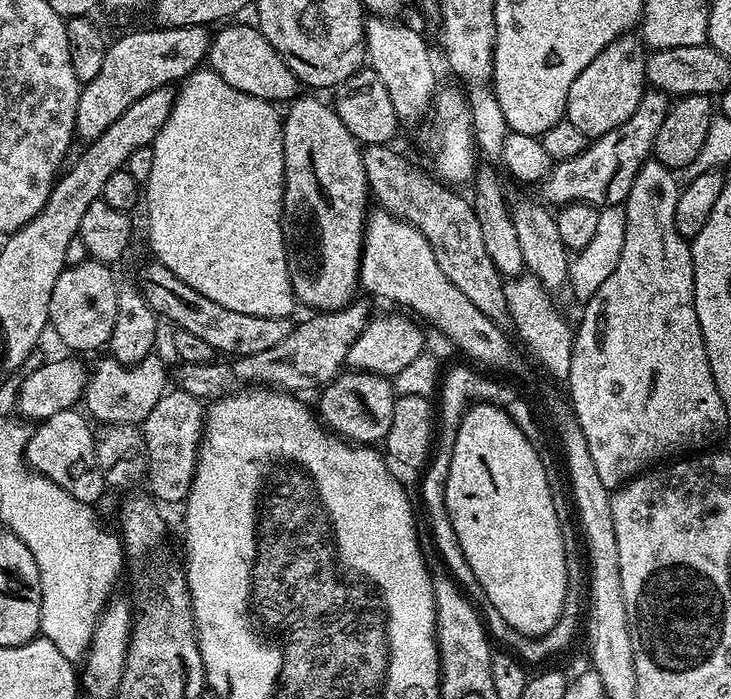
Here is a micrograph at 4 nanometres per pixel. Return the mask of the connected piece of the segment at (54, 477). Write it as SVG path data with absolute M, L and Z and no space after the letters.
M73 407L39 421L28 437L24 458L29 468L41 472L43 476L50 478L50 482L62 486L62 490L66 490L74 498L95 505L96 499L106 492L104 471L98 466L93 425L86 419L83 411L78 411Z

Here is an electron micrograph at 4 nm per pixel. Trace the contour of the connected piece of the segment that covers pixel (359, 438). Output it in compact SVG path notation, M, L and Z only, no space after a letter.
M344 370L331 384L323 385L320 394L318 416L329 432L349 442L372 446L383 441L390 430L390 418L394 414L397 395L389 377L363 370Z

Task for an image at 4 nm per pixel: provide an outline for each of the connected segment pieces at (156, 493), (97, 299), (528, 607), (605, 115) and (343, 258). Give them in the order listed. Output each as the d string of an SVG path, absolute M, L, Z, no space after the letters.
M169 390L162 398L158 398L158 406L154 406L154 410L150 410L150 414L144 419L142 431L146 446L147 491L161 505L179 505L188 497L196 473L205 415L206 408L201 397L186 394L183 390Z
M89 258L77 265L65 266L62 274L58 274L58 282L54 282L54 290L50 294L48 307L48 322L51 331L56 331L56 336L76 354L82 352L96 352L107 345L110 334L114 334L114 318L118 318L118 294L120 288L116 284L116 276L107 263Z
M473 404L460 418L460 425L456 427L454 438L454 454L450 458L450 470L446 478L444 491L444 505L450 514L450 522L454 526L454 534L458 534L458 546L462 546L462 554L466 554L466 562L470 570L474 570L474 578L478 578L478 586L490 598L490 606L498 610L500 619L506 621L511 628L518 630L523 636L538 637L548 633L563 614L563 603L567 594L567 552L564 550L562 530L558 522L558 514L554 510L552 493L554 485L551 484L550 475L546 472L539 457L539 448L535 448L522 434L522 430L511 420L510 414L503 407L492 404Z
M635 35L616 37L594 62L590 62L590 66L586 66L586 70L582 70L582 74L578 74L578 78L574 78L568 91L566 119L578 126L586 138L595 138L614 130L614 126L622 126L622 122L638 110L638 102L644 97L645 59L645 45Z
M307 94L287 105L284 121L284 249L290 282L297 301L308 310L335 312L345 308L357 295L360 282L360 255L364 250L364 228L370 211L365 153L342 126L335 107Z

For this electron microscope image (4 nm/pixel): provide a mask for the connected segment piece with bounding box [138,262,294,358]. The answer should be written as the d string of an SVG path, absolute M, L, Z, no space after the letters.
M151 262L140 272L138 287L146 302L156 311L157 317L173 320L176 328L190 330L197 338L202 338L213 353L225 352L228 358L262 354L262 350L274 350L282 338L286 338L294 327L291 319L262 318L258 314L242 314L239 310L229 310L206 294L198 294L194 286L186 286L180 278L159 262Z

